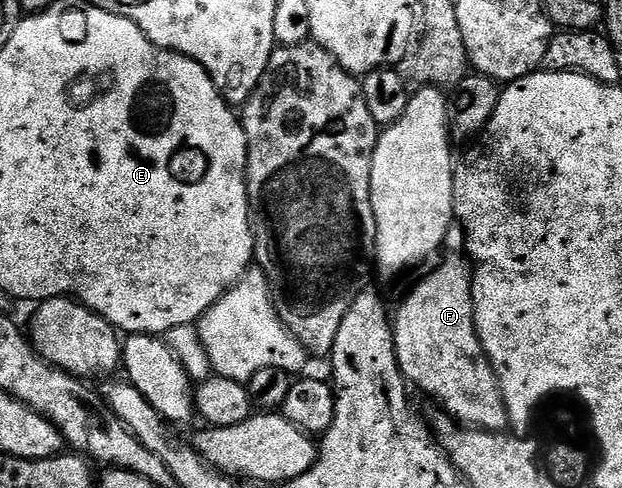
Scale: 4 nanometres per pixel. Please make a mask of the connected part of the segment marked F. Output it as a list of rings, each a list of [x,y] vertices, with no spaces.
[[[447,257],[440,267],[435,267],[407,296],[403,299],[403,304],[399,307],[399,312],[393,315],[393,330],[395,333],[395,356],[399,362],[399,370],[403,372],[403,378],[407,380],[412,388],[420,387],[427,395],[432,395],[437,402],[440,403],[442,410],[450,415],[452,419],[458,421],[460,424],[466,425],[472,429],[480,431],[494,431],[496,433],[503,433],[508,430],[509,424],[507,422],[507,406],[503,400],[503,394],[499,388],[499,382],[495,376],[495,370],[491,368],[490,361],[487,360],[487,355],[483,351],[481,341],[475,332],[475,310],[473,309],[473,301],[471,300],[471,272],[472,268],[469,266],[468,260],[463,257]]]

